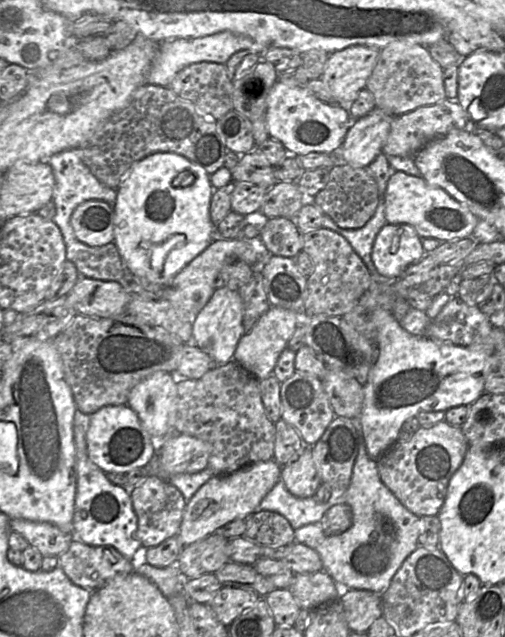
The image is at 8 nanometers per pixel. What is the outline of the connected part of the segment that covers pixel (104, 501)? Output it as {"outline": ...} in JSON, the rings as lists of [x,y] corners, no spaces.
{"outline":[[[77,409],[74,415],[73,432],[76,446],[77,490],[73,516],[73,535],[91,546],[114,547],[128,560],[142,545],[137,537],[137,516],[133,510],[130,490],[113,484],[107,475],[94,464],[87,453],[86,433],[90,415]]]}

